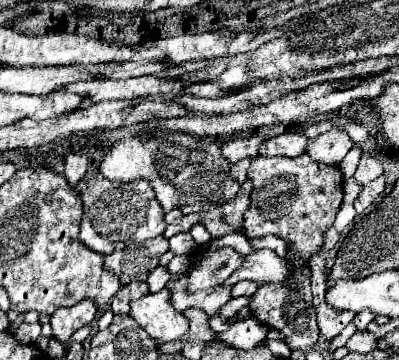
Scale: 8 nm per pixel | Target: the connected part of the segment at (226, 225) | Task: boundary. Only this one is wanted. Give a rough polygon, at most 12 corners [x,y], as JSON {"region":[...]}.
{"region":[[241,185],[234,199],[206,215],[183,215],[180,225],[168,225],[164,237],[204,223],[214,239],[240,233],[253,185]]}

